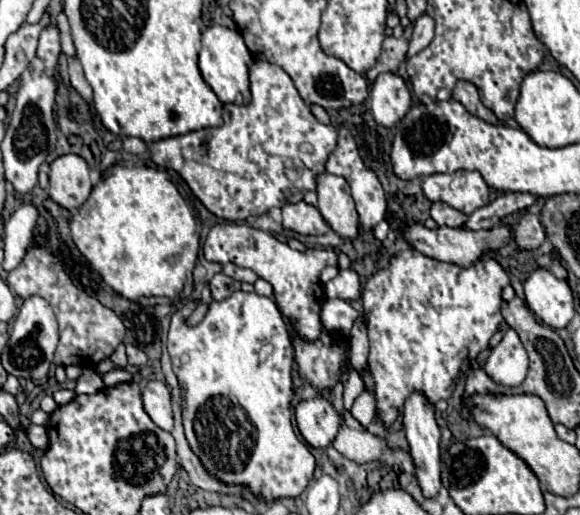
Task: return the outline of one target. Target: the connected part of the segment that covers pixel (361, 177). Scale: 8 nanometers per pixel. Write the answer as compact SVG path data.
M340 128L340 138L338 138L338 144L336 144L334 152L328 156L326 172L336 174L336 176L342 176L342 178L348 180L348 184L350 184L350 188L352 188L352 198L354 198L354 202L356 202L358 222L360 222L360 228L362 228L364 232L370 232L378 222L384 220L386 198L384 198L382 184L378 182L376 174L364 166L360 154L358 154L358 146L356 146L352 134L350 134L346 128Z

